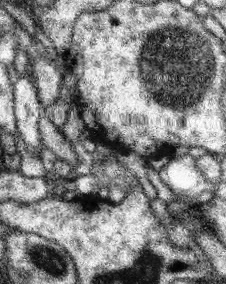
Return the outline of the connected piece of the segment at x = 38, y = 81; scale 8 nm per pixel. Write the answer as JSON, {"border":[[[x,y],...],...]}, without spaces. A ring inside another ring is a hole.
{"border":[[[44,58],[30,59],[29,68],[33,74],[40,102],[44,107],[54,104],[60,99],[60,86],[63,84],[63,75],[56,65]]]}

